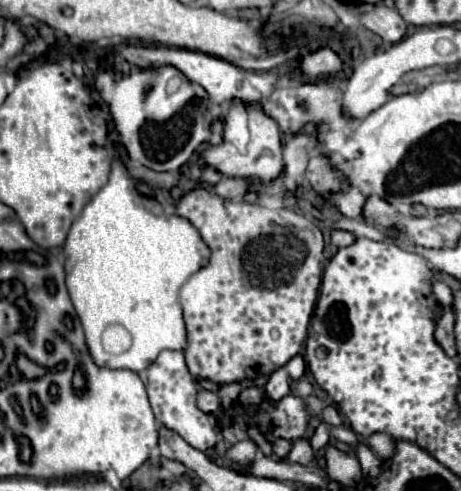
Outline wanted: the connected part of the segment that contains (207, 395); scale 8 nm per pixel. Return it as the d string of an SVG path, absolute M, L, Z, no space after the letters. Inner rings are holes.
M200 391L198 393L198 409L206 415L214 415L220 409L220 397L214 391Z

